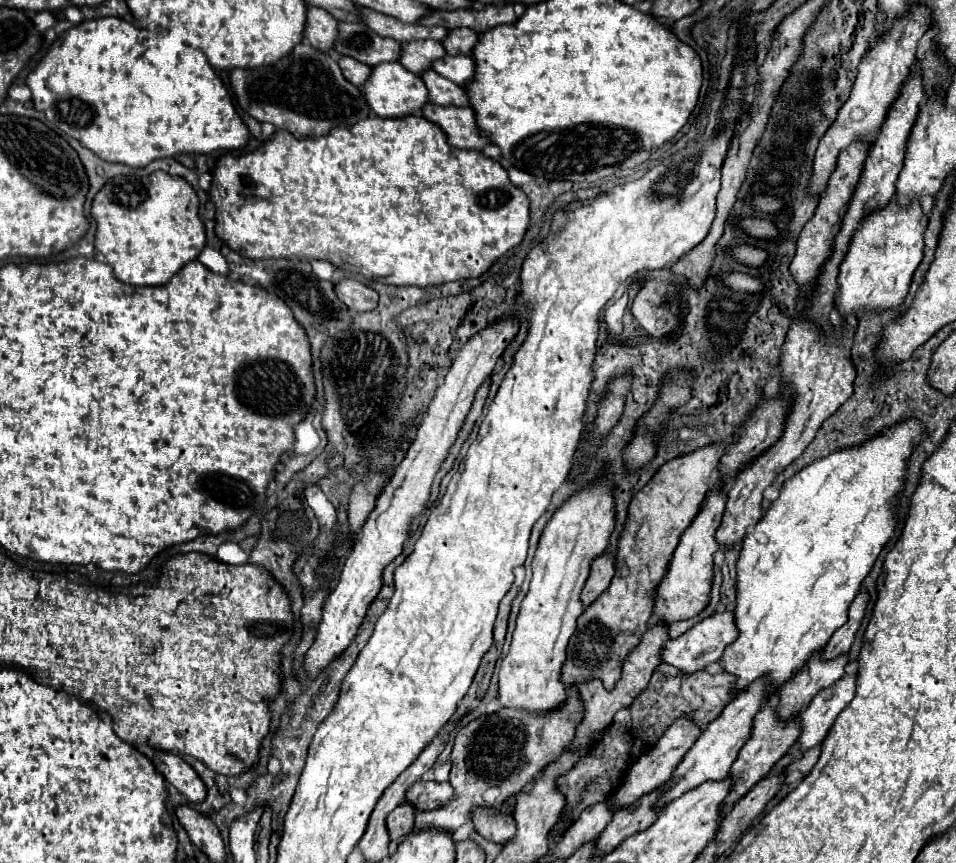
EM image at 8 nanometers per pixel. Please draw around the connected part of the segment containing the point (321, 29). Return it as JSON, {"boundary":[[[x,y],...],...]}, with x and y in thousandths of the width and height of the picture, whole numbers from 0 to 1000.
{"boundary":[[[322,9],[322,28],[320,28],[320,46],[337,58],[347,60],[347,51],[351,51],[354,23],[347,23],[339,9]]]}

